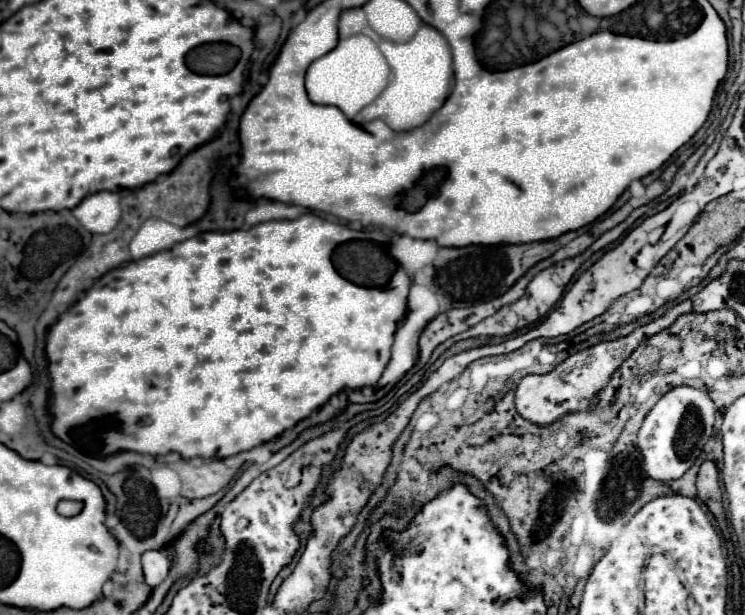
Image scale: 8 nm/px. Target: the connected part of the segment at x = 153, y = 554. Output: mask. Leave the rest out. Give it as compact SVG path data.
M165 549L147 551L147 553L141 557L141 565L143 565L145 585L149 585L149 587L153 589L153 587L157 587L157 585L165 579L165 575L169 573L171 559L169 559L169 555L165 555Z

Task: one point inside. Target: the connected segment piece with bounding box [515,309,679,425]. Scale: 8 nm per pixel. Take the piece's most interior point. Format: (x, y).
(542, 399)

